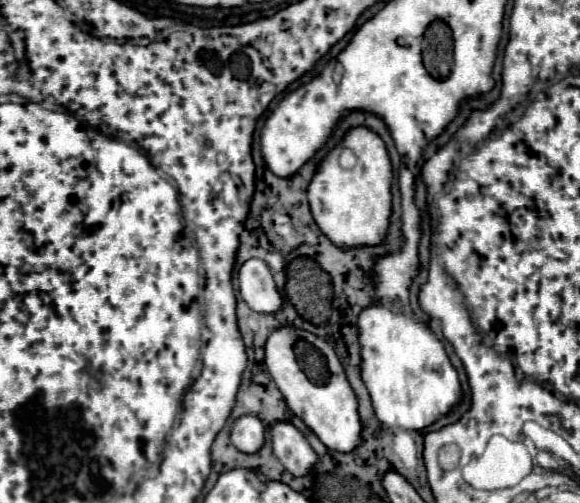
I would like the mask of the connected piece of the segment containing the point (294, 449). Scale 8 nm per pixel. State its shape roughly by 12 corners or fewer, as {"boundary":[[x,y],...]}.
{"boundary":[[291,422],[271,430],[273,452],[289,474],[315,470],[319,456]]}

